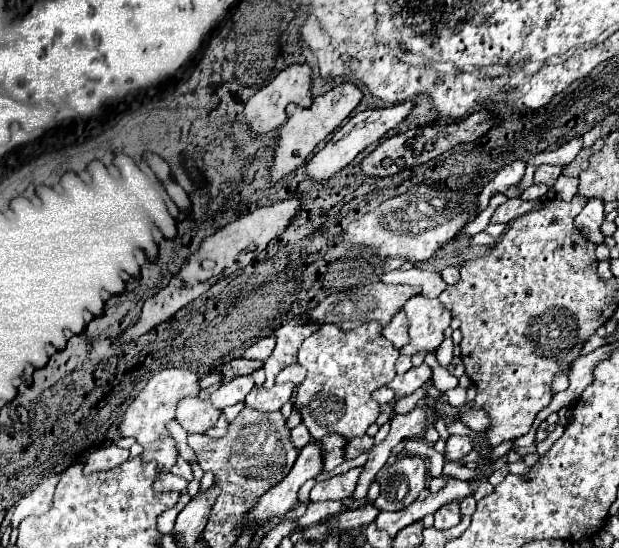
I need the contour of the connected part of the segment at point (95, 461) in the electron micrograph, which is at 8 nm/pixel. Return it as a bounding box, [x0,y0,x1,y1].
[83,445,129,475]

